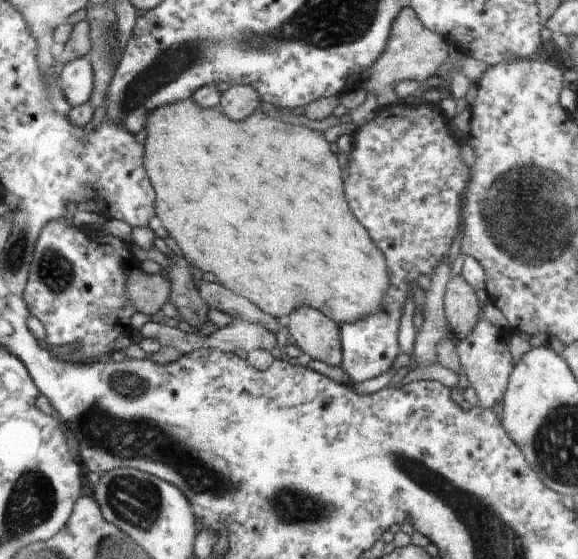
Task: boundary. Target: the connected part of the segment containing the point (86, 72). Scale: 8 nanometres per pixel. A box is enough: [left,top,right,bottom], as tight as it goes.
[57,57,94,108]

